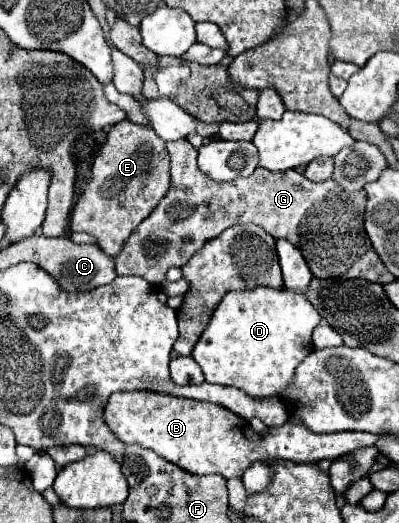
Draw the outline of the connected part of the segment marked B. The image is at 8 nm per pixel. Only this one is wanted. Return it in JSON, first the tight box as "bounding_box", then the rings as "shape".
{"bounding_box":[105,391,381,479],"shape":[[[119,391],[111,395],[105,407],[105,423],[109,423],[111,431],[115,437],[127,445],[135,443],[145,449],[155,451],[169,463],[175,463],[177,467],[193,473],[193,475],[223,475],[225,479],[231,477],[243,477],[243,471],[251,467],[251,463],[259,461],[265,465],[277,463],[277,461],[293,461],[293,463],[317,463],[323,459],[337,459],[345,453],[351,453],[359,447],[371,447],[381,435],[359,431],[339,431],[335,435],[311,435],[307,427],[299,427],[295,419],[287,419],[283,427],[271,427],[265,433],[253,431],[251,425],[247,425],[245,419],[239,415],[219,407],[217,403],[209,401],[197,401],[197,399],[185,399],[185,397],[173,397],[167,393],[157,393],[157,391]]]}

